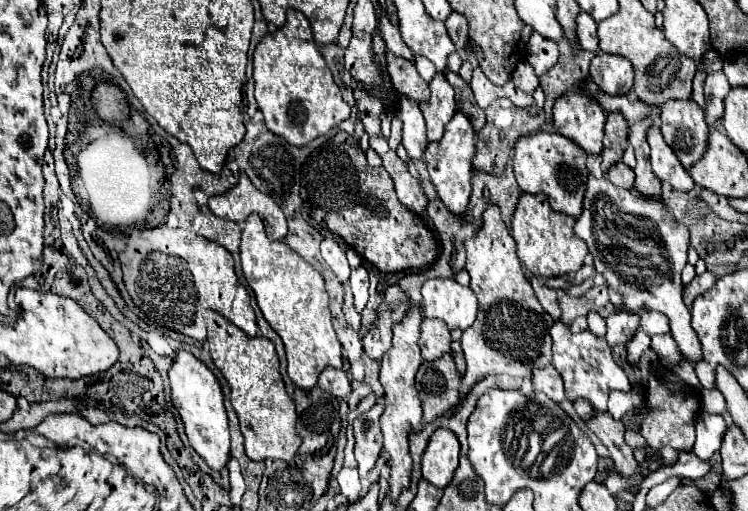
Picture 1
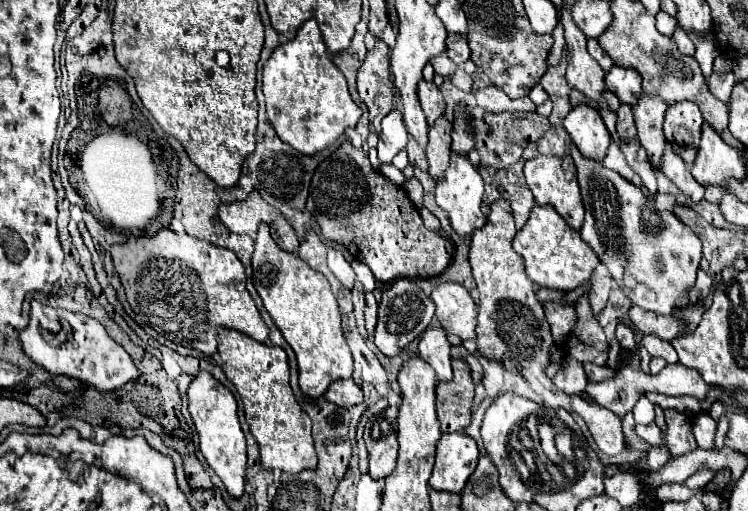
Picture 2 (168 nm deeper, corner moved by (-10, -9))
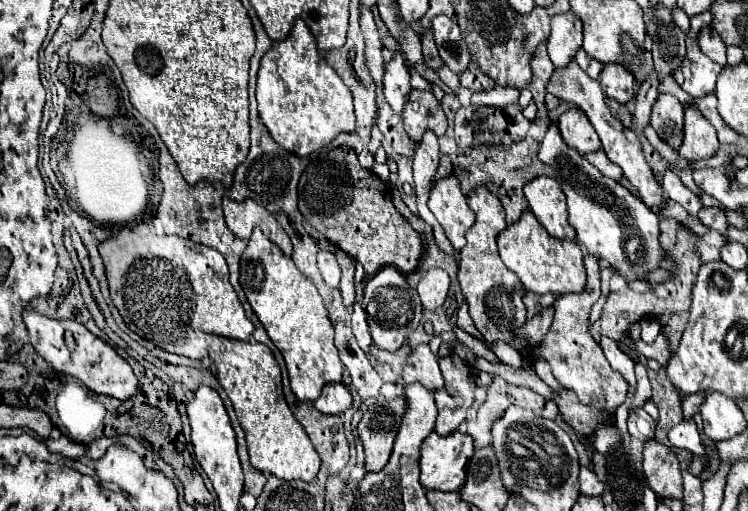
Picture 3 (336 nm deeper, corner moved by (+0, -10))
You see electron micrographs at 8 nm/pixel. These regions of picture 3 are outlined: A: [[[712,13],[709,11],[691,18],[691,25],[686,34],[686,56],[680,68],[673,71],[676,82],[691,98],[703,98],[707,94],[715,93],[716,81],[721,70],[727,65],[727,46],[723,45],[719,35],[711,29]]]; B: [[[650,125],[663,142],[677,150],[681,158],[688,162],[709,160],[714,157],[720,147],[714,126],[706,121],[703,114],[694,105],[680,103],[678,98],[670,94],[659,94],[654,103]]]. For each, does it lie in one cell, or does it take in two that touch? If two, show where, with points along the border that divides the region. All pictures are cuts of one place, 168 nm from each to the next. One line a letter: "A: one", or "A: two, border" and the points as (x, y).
A: two, border (709, 24), (704, 25), (698, 33), (698, 47), (714, 62), (723, 66)
B: two, border (686, 105), (683, 110), (682, 141), (677, 151)

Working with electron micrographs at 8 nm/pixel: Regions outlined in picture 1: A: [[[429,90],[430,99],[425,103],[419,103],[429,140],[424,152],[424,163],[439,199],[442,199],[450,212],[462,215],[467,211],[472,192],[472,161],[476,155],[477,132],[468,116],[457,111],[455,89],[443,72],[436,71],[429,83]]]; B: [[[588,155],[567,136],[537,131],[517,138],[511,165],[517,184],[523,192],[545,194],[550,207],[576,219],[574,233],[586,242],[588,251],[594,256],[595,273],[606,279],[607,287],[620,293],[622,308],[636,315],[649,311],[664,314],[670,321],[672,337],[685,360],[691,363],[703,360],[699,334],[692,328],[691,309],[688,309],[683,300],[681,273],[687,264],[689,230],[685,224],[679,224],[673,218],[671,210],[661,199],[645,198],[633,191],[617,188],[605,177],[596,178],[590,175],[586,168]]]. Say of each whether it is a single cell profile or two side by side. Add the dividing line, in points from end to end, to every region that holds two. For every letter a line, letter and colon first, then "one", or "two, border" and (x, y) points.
A: two, border (457, 111), (445, 124), (442, 136), (437, 141), (429, 142)
B: two, border (589, 174), (582, 197), (582, 208), (576, 219)

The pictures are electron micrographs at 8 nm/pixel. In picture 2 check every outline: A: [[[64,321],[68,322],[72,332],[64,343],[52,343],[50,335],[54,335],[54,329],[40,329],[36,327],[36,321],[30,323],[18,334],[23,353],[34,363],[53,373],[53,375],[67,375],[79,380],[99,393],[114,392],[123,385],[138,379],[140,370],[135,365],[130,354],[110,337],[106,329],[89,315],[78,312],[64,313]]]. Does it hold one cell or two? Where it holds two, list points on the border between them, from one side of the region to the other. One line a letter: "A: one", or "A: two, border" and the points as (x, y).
A: one

